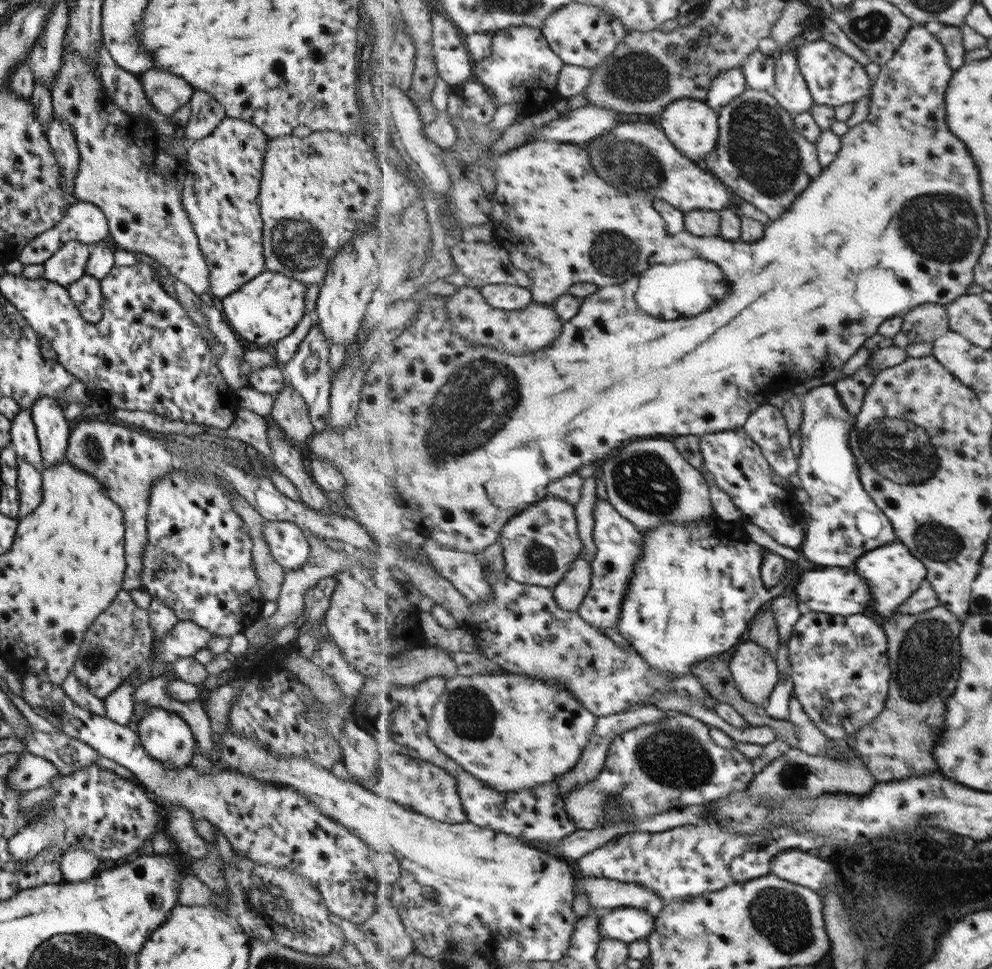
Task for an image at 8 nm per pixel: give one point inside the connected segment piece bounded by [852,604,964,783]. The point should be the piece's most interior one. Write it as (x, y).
(925, 653)

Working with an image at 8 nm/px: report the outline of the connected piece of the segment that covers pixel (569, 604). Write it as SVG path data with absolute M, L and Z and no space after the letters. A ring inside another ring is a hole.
M579 555L566 578L553 588L558 605L568 611L578 611L591 590L593 577L592 562Z

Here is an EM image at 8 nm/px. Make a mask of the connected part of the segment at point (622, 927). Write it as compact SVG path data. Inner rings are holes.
M621 907L603 911L600 919L602 938L626 943L648 939L656 929L656 917L640 908Z

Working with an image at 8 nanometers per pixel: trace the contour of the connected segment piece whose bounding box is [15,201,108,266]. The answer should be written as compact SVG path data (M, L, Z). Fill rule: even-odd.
M75 201L66 208L63 218L55 226L33 237L15 257L23 266L39 264L69 240L78 240L81 244L89 246L104 239L108 239L108 226L101 209L90 202Z

